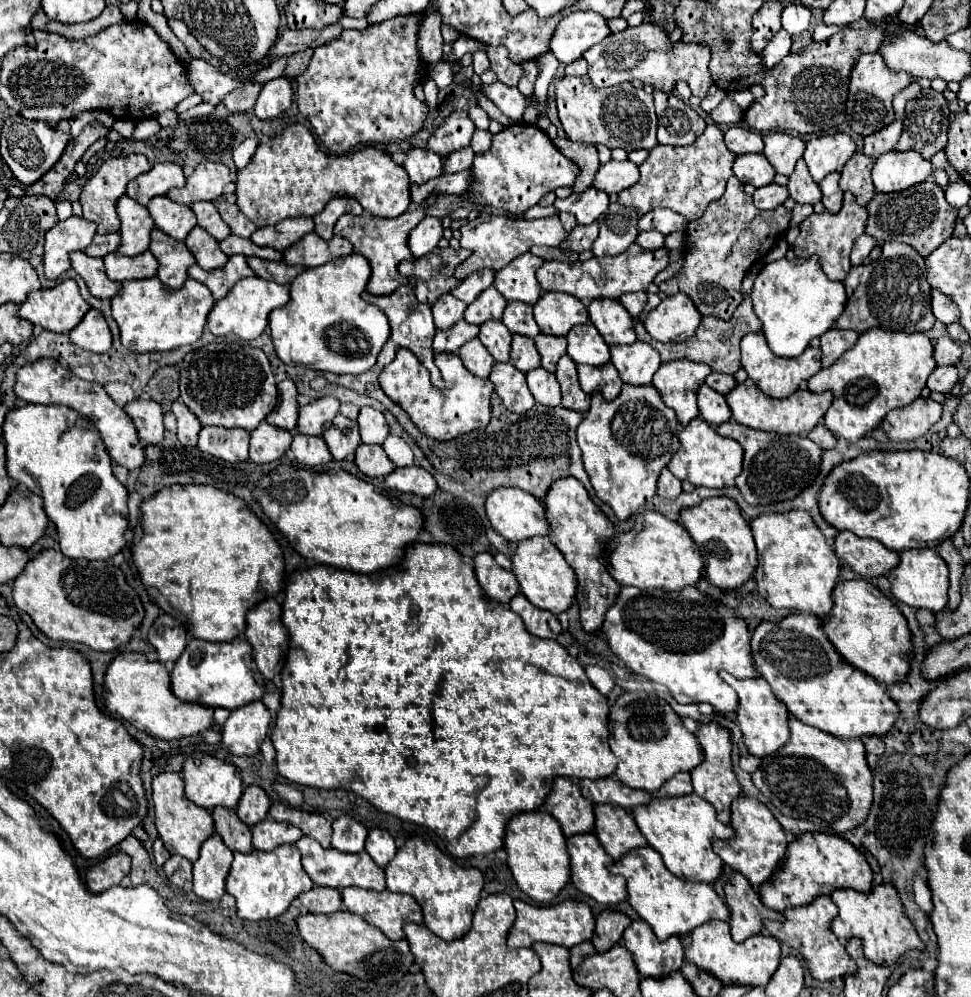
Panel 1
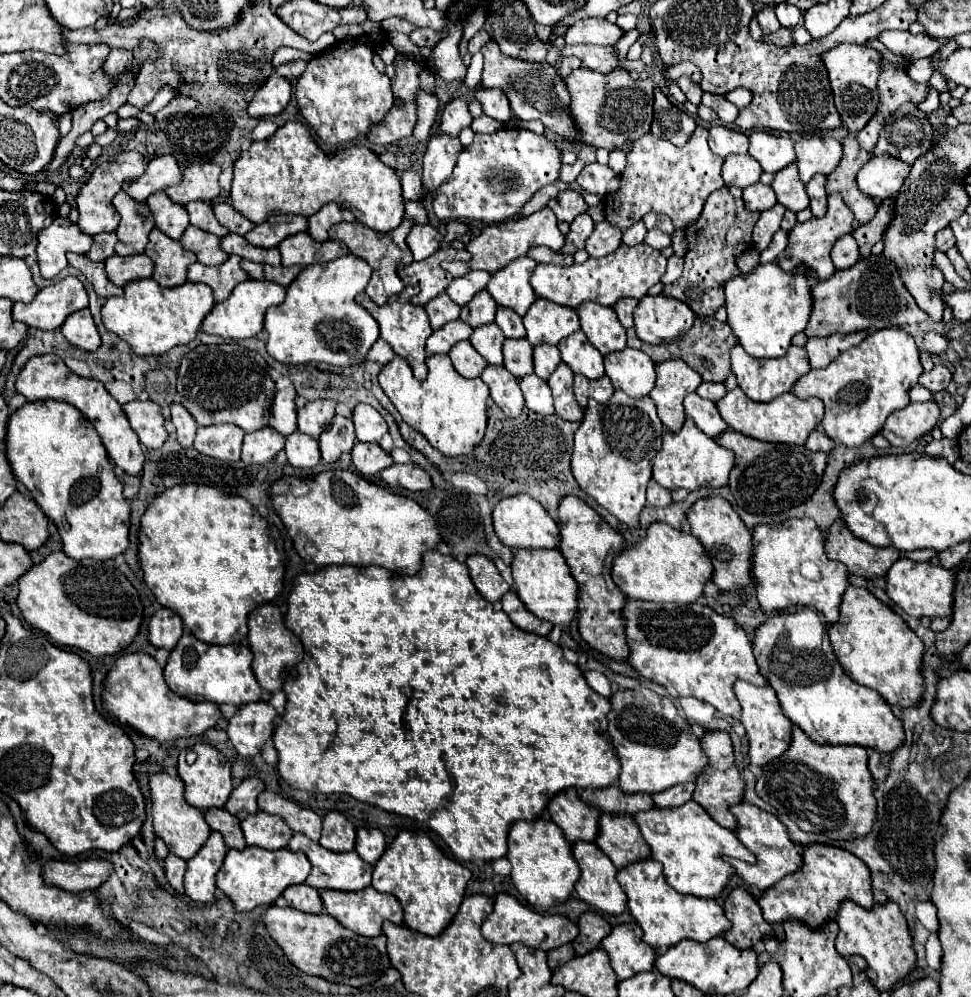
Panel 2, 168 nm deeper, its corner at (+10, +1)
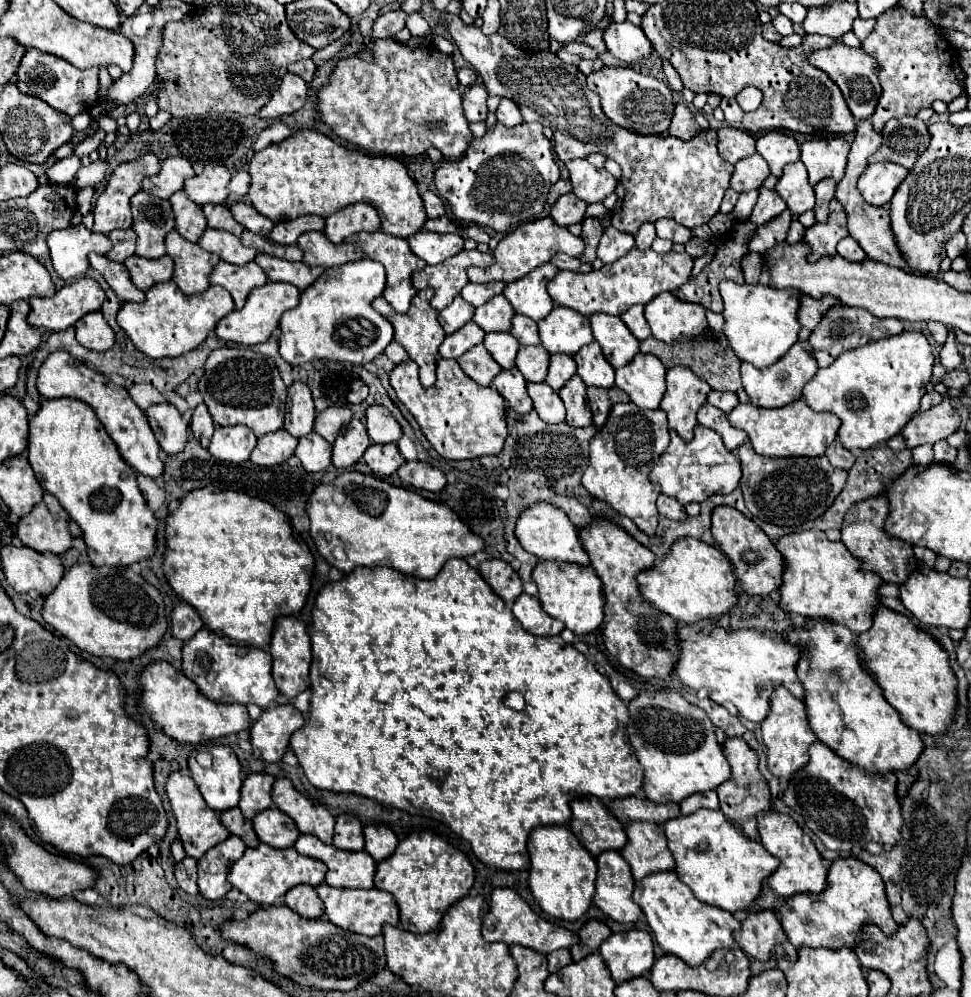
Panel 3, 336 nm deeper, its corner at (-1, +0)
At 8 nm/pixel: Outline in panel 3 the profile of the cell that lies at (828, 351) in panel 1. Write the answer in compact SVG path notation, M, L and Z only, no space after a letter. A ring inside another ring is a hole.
M837 306L837 308L831 308L823 316L821 324L811 334L809 344L813 348L813 356L819 362L819 368L827 368L829 364L833 364L833 360L839 354L843 354L851 348L857 348L857 346L865 346L873 340L881 340L881 338L899 334L899 332L903 332L903 324L897 318L877 318L877 316L873 316L873 314L869 314L867 310L861 310L861 308Z

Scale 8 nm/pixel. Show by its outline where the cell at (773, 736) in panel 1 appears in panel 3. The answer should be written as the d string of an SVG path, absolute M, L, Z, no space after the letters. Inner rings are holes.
M777 688L771 694L769 714L761 724L761 732L763 732L763 744L767 746L767 768L773 776L789 778L795 770L803 768L809 762L809 746L817 740L817 736L809 728L803 702L791 696L787 688Z

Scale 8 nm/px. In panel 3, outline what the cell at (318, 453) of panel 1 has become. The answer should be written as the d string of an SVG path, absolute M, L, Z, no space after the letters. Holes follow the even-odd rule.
M311 432L299 438L295 456L301 460L307 472L323 472L325 468L331 466L331 452L333 452L333 446L319 434Z

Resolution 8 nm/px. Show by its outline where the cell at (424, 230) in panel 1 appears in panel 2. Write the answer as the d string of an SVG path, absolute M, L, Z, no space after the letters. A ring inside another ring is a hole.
M414 225L406 237L406 243L414 255L414 261L422 261L436 253L444 241L444 235L432 225Z

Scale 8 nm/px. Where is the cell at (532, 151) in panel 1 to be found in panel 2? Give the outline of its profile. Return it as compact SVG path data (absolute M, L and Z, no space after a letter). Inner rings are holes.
M510 127L492 135L476 135L472 145L460 153L452 177L434 191L434 213L442 221L474 219L502 223L518 215L540 187L556 181L560 167L560 151L544 135Z

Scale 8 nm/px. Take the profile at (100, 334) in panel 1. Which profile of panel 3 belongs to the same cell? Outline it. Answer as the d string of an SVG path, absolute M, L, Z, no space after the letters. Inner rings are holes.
M91 312L75 324L77 342L89 350L105 352L115 344L115 334L101 312Z

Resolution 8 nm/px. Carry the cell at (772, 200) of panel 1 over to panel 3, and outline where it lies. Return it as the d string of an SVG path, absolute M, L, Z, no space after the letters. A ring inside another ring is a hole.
M759 188L759 198L757 198L757 204L753 208L751 222L761 226L761 224L769 222L771 218L779 216L785 208L787 206L785 206L783 198L779 198L779 194L775 194L773 190L767 190L767 188Z

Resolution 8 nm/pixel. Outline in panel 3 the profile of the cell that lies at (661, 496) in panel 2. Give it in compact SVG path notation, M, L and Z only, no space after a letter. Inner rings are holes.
M659 494L657 508L659 508L659 514L661 516L671 518L671 520L683 520L683 518L687 518L687 514L683 510L683 504L675 502L675 498L671 498L667 494Z

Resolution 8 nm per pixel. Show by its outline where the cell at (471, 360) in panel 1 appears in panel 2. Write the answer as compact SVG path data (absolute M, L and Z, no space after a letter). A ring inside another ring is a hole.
M462 341L462 343L456 343L452 349L450 349L450 359L452 359L452 365L454 369L466 377L466 379L474 379L474 377L480 377L482 369L486 369L486 361L480 357L480 353L472 347L470 341Z

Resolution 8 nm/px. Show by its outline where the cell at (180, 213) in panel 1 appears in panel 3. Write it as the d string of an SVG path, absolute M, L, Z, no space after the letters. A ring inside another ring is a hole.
M181 190L175 192L169 198L169 202L171 202L173 214L175 214L175 230L179 234L183 234L183 238L197 242L201 232L207 228L203 210L195 202L191 202Z

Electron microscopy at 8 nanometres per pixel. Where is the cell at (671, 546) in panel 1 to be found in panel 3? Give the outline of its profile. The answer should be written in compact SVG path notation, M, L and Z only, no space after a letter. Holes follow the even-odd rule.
M679 538L669 552L651 568L639 572L639 590L655 608L677 622L695 622L699 618L717 618L737 602L733 566L721 550L695 538Z

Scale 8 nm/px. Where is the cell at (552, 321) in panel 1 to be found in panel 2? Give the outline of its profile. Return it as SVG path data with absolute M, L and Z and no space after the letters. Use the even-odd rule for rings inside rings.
M536 299L532 309L524 315L524 327L528 331L528 341L532 345L558 345L560 339L580 329L578 313L574 309L564 309L564 305L552 305L550 301Z

